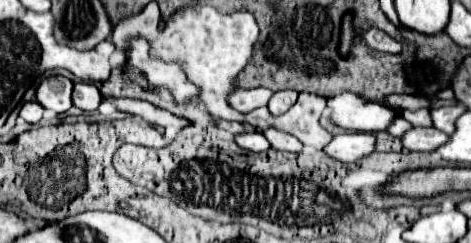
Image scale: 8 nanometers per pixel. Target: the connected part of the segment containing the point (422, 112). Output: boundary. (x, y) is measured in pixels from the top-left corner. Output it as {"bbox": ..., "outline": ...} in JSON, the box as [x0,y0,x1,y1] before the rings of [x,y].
{"bbox":[401,109,431,127],"outline":[[[417,109],[417,111],[403,111],[401,113],[413,127],[431,127],[431,113],[429,109]]]}

